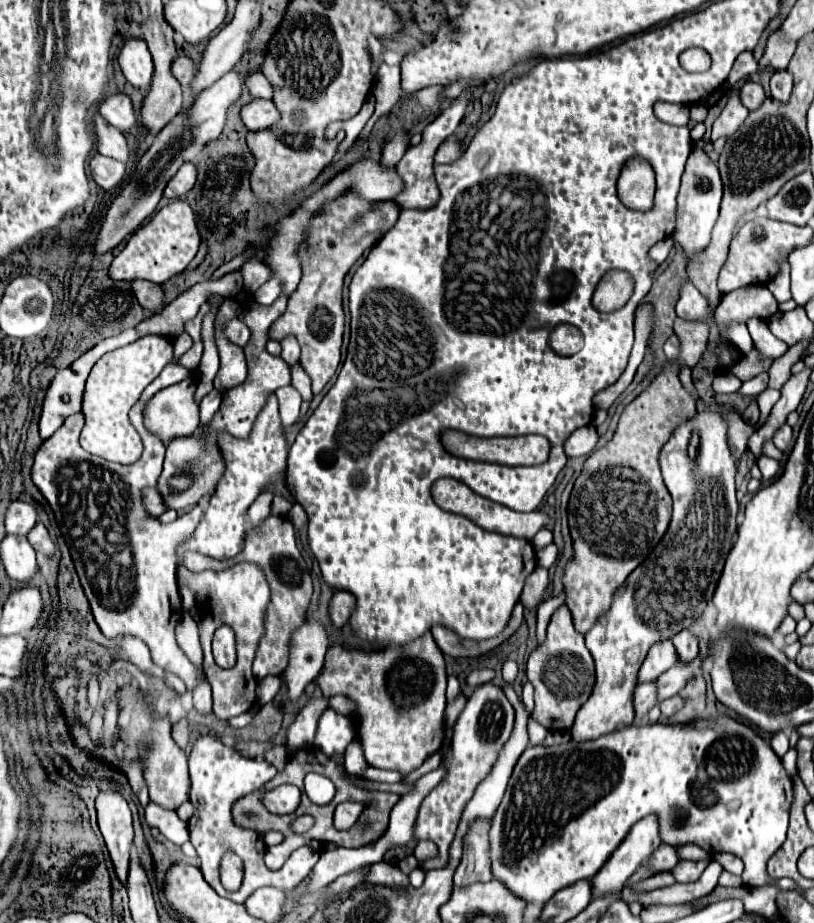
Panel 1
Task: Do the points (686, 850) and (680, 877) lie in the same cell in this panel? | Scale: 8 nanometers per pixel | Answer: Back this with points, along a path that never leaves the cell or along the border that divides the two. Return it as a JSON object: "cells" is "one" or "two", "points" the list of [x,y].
{"cells":"two","points":[[682,860],[691,860],[697,862],[712,858]]}

